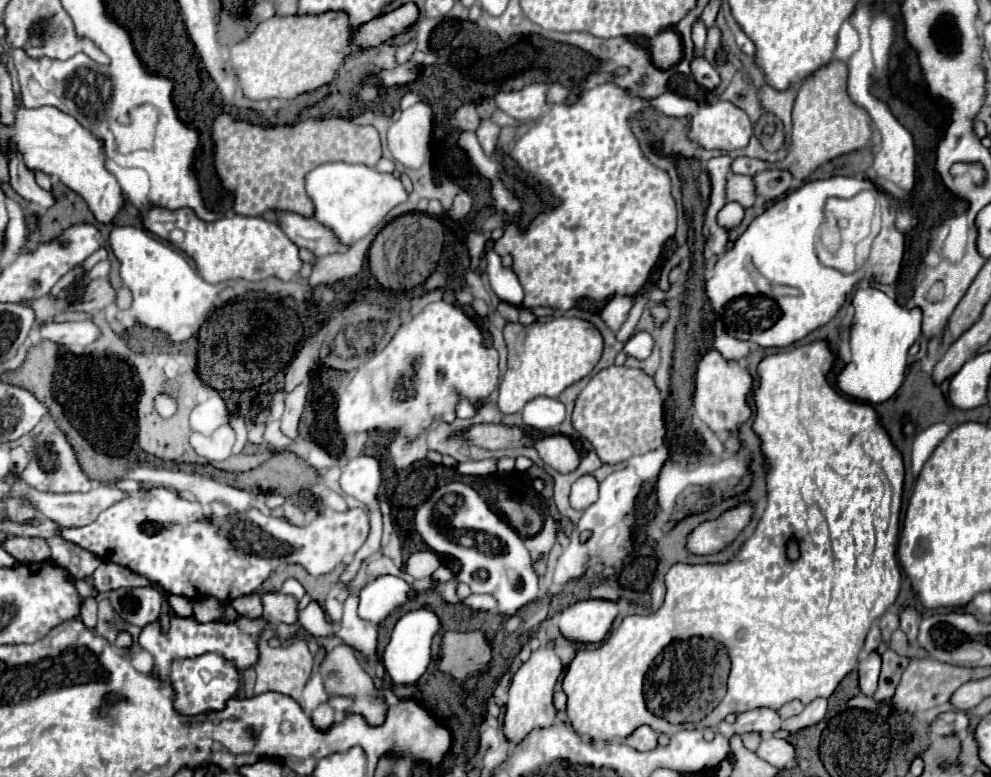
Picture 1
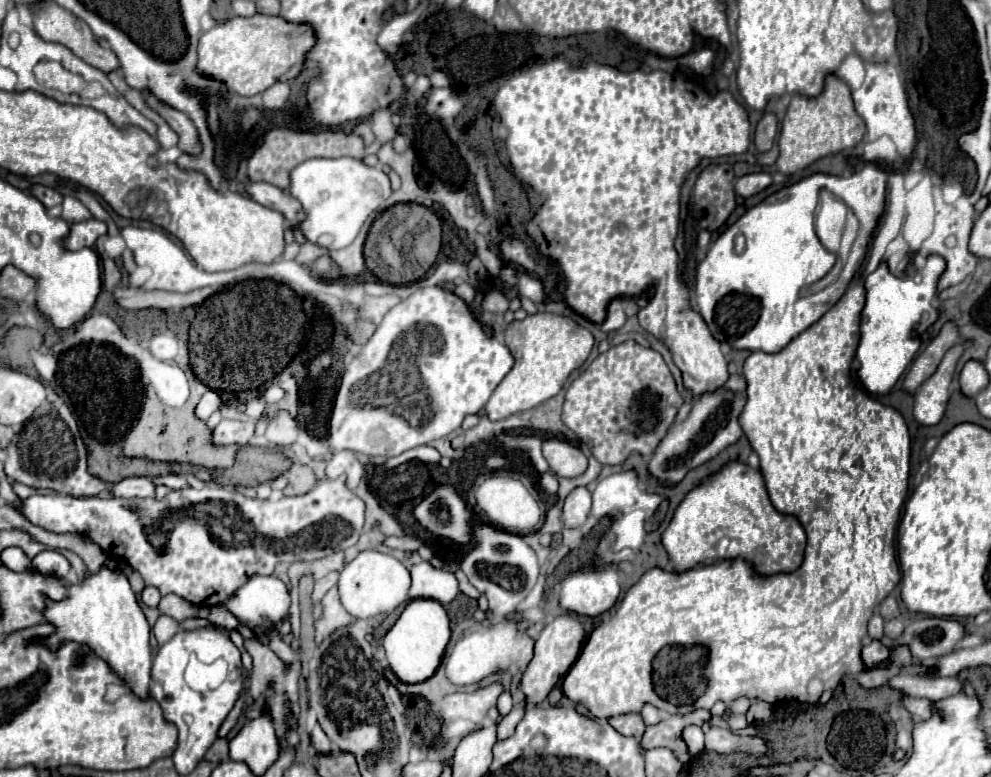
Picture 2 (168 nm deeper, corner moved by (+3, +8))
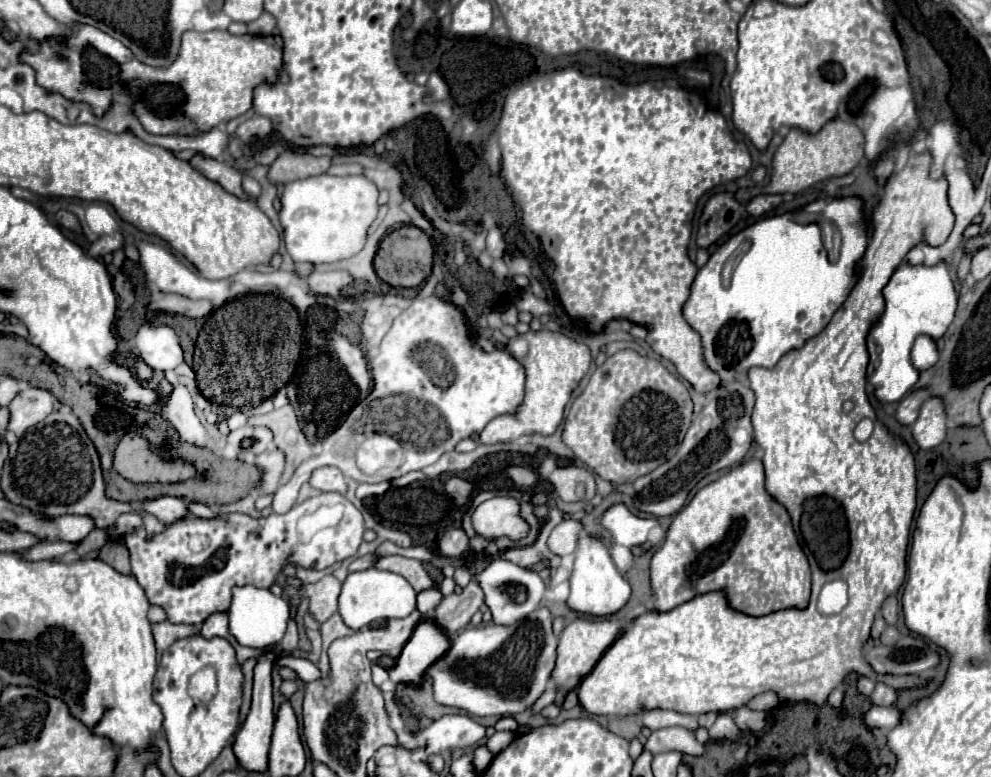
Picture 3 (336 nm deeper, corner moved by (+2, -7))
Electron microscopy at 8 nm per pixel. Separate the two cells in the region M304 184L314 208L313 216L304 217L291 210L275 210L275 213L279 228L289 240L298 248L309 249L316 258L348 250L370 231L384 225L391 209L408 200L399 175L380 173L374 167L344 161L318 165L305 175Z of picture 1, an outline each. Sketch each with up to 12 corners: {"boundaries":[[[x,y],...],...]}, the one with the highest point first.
{"boundaries":[[[344,161],[304,184],[348,247],[408,200],[399,175]],[[275,210],[277,224],[316,258],[348,250],[315,217]]]}

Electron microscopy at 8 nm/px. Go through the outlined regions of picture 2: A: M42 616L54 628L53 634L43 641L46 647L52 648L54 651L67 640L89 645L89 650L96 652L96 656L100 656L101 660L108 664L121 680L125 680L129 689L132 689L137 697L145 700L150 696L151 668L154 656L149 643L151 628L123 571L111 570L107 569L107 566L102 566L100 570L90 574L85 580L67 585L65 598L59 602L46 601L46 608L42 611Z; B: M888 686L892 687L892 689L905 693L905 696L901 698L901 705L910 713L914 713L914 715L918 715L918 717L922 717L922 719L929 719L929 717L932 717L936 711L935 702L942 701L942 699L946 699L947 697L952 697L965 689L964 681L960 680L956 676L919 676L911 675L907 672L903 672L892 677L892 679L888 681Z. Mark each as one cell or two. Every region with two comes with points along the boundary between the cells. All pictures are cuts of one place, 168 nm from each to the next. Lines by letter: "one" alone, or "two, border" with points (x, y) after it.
A: one
B: two, border (905, 696), (925, 697), (934, 702)

